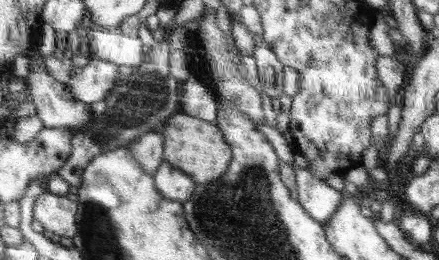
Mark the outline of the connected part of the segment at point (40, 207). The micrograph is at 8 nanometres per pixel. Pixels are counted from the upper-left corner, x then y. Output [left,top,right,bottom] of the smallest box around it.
[32,191,78,238]

